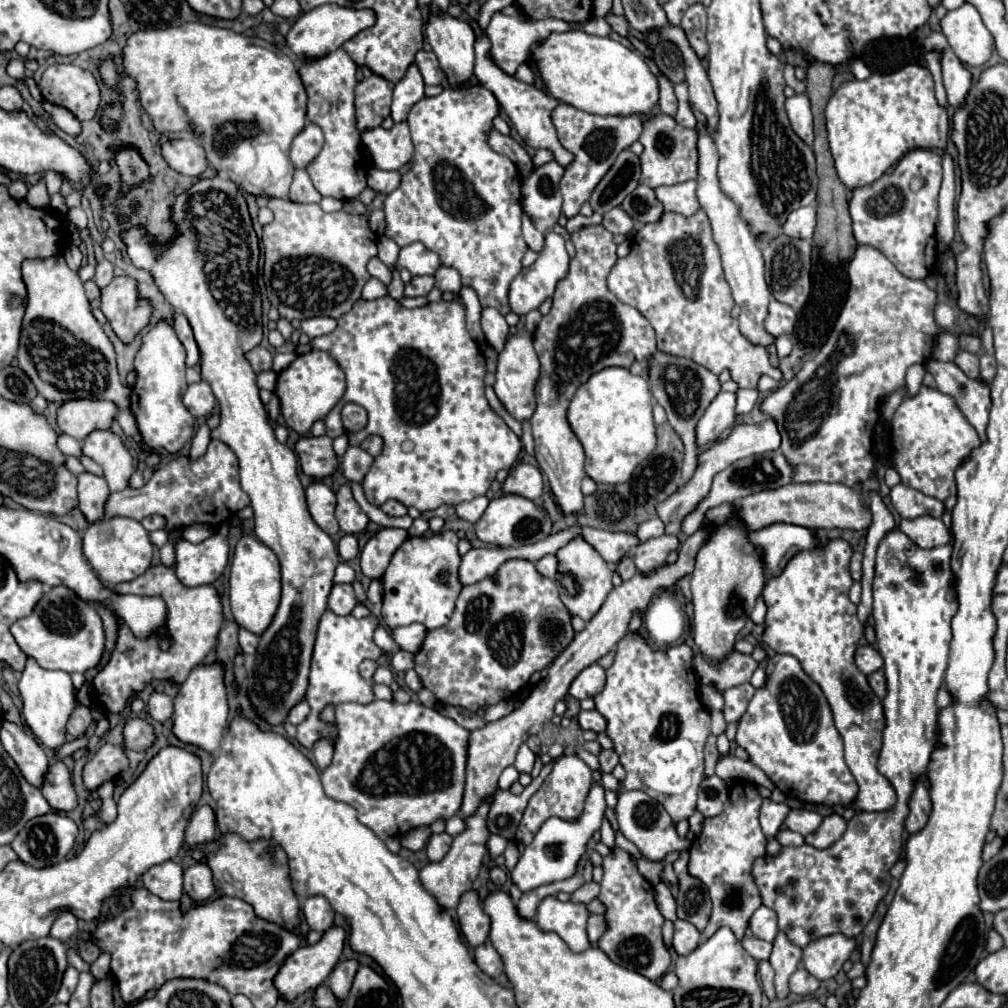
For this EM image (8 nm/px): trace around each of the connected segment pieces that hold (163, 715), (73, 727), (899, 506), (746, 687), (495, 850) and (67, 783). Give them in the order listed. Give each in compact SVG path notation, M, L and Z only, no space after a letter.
M153 692L147 702L147 710L153 720L165 722L173 716L173 700L163 692Z
M77 706L75 710L73 710L73 714L71 714L71 718L69 718L69 722L67 722L67 734L71 734L71 736L83 736L85 734L85 730L87 730L87 726L91 724L91 720L93 720L93 716L91 716L91 710L87 708L87 706Z
M905 484L893 486L889 498L901 518L917 518L923 514L941 518L943 510L945 510L943 502L939 502L931 496L925 496L923 492L915 490L915 488L907 488Z
M741 684L741 686L725 690L723 692L723 696L725 696L723 716L725 716L725 720L727 722L737 722L745 714L747 704L749 704L753 694L755 694L755 688L751 684Z
M491 834L491 836L489 836L489 840L487 840L487 850L489 850L491 858L495 858L495 856L503 854L505 846L507 846L507 840L505 840L503 836L497 836L497 834Z
M61 760L51 766L41 792L43 792L43 796L47 798L47 802L53 810L69 812L77 806L75 790L73 790L73 784L71 784L71 774Z

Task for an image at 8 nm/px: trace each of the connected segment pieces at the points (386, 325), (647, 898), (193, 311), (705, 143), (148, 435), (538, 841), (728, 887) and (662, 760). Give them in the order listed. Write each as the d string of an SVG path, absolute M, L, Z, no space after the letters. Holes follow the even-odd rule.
M383 296L383 298L375 298L375 300L357 300L351 308L351 312L347 312L347 316L341 316L337 320L337 328L327 334L327 336L319 336L319 338L313 338L311 340L311 348L319 348L319 350L325 350L329 352L337 362L339 366L343 368L345 376L347 376L347 392L345 396L337 402L337 406L327 414L325 418L325 428L327 428L327 436L329 438L337 438L341 434L347 434L349 438L349 446L361 446L361 442L371 436L371 434L377 434L383 438L385 446L383 446L383 452L375 458L369 474L365 476L363 480L363 492L365 492L365 498L369 504L373 506L383 506L387 500L395 498L399 502L403 502L405 506L415 506L417 510L425 512L425 510L435 510L439 508L441 504L459 504L459 502L465 502L465 500L473 500L481 494L485 494L491 486L491 482L495 480L495 474L501 470L501 468L511 468L515 462L517 462L517 456L519 456L519 450L521 450L521 438L503 422L501 416L497 416L487 398L485 398L485 384L483 384L483 370L485 370L485 358L483 354L479 352L475 340L469 336L467 328L465 328L465 306L459 302L437 302L437 304L427 304L423 308L405 308L399 300L391 298L391 296ZM347 402L355 402L359 406L363 406L369 414L369 422L363 430L359 432L347 432L341 424L341 408L347 404Z
M613 848L609 856L603 858L603 880L599 900L607 906L609 930L599 938L599 948L619 966L635 970L645 978L657 982L669 968L671 956L661 938L663 916L655 904L653 886L639 874L635 858L621 848Z
M201 178L189 190L175 196L171 220L177 226L177 236L169 242L155 242L145 226L131 226L121 232L121 240L127 246L127 254L133 266L147 270L165 300L179 312L183 312L193 328L195 342L201 352L201 376L213 388L215 398L219 400L221 408L221 424L211 432L213 438L225 442L235 456L239 458L241 470L241 486L251 498L251 506L255 510L255 534L257 538L269 546L281 562L281 580L283 580L283 594L281 604L275 614L271 626L259 638L255 666L247 676L247 692L249 698L269 724L281 724L287 718L287 712L303 700L307 692L307 676L309 676L309 662L313 654L315 632L321 614L327 610L327 596L333 586L333 572L339 564L339 554L333 540L313 522L307 504L305 492L297 478L297 458L291 448L279 444L273 428L267 420L267 410L259 400L257 388L257 374L253 372L245 354L261 344L263 340L263 320L261 320L261 294L257 284L257 270L259 270L259 238L253 230L253 220L249 216L249 208L241 188L223 178Z
M697 122L695 130L697 130L697 154L699 154L699 162L697 162L697 174L699 174L697 176L697 200L699 200L701 208L705 210L707 218L711 220L713 238L715 238L715 242L719 246L719 250L721 250L725 278L727 278L727 282L729 282L729 286L733 290L735 302L741 306L739 328L753 344L769 346L775 340L763 328L763 320L767 316L767 306L771 302L771 292L769 292L767 282L763 278L761 246L755 240L755 236L749 232L743 218L739 216L739 208L735 206L735 202L727 194L723 194L721 188L719 188L719 178L717 178L719 156L717 156L715 142L711 140L711 130L707 128L707 124L701 124L701 122Z
M159 322L143 338L141 350L135 356L137 382L131 392L131 412L137 420L137 428L151 450L167 450L177 454L195 434L195 418L183 406L185 382L185 350L179 342L173 326Z
M593 782L591 790L589 790L589 796L585 800L585 810L583 810L579 820L567 822L567 820L561 820L561 818L555 816L555 818L549 818L541 826L541 830L537 832L533 842L521 854L517 866L511 870L513 884L521 892L529 892L529 890L533 890L537 886L571 878L575 874L575 870L577 870L577 862L581 860L581 856L587 850L587 844L589 844L593 832L597 832L601 828L605 808L607 808L607 804L605 804L605 788L599 782Z
M741 780L735 782L737 784L729 788L727 808L719 816L707 818L703 822L701 834L689 848L689 874L699 878L707 886L709 898L713 902L713 914L707 928L703 930L703 940L713 936L719 926L731 928L733 934L741 940L747 930L749 918L763 904L759 888L755 888L755 880L751 876L753 862L765 854L767 846L767 838L763 836L759 826L759 810L763 798L755 784Z
M627 632L615 652L613 664L607 668L607 684L593 698L595 710L607 720L605 734L613 740L613 750L621 758L627 776L623 780L625 790L645 790L651 798L659 800L671 814L673 822L685 820L695 812L697 790L703 780L703 748L711 734L709 710L697 696L699 682L691 668L693 652L687 644L677 644L669 650L651 650L647 640L639 632Z

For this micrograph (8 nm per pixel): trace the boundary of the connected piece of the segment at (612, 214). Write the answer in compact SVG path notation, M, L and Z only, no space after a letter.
M617 206L603 216L603 226L613 234L629 234L633 230L633 220Z

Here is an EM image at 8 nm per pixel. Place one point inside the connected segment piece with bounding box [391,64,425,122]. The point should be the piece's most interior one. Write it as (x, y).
(410, 90)

